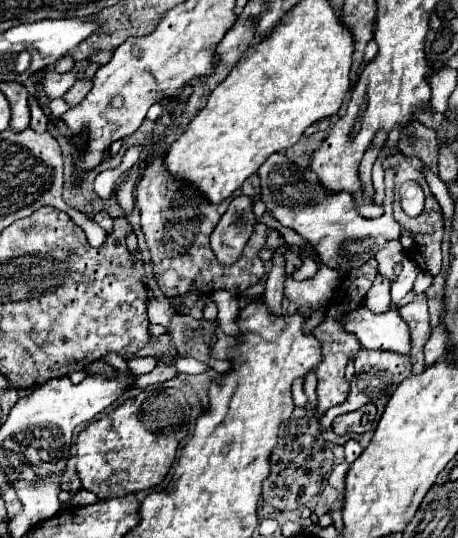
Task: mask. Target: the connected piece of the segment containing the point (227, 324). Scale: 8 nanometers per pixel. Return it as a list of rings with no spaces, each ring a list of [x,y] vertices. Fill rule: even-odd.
[[[217,289],[213,291],[211,299],[217,303],[217,309],[219,309],[219,315],[217,315],[217,321],[221,325],[221,329],[227,333],[227,335],[237,335],[237,325],[235,325],[235,319],[237,319],[237,313],[239,313],[239,305],[237,305],[237,297],[231,295],[229,291],[223,291],[223,289]]]

